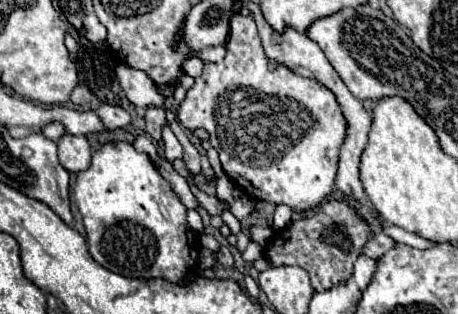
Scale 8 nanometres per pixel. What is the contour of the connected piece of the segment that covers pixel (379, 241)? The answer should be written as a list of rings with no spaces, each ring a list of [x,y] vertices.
[[[372,233],[372,237],[370,237],[370,239],[366,241],[366,245],[362,247],[362,253],[364,253],[366,257],[378,259],[378,257],[382,257],[386,251],[390,251],[394,245],[396,245],[396,243],[394,243],[388,235],[384,235],[384,233]]]

